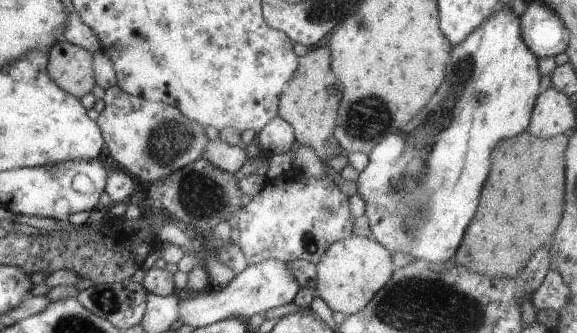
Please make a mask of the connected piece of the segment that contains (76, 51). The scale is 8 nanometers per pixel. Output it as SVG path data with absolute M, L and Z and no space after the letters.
M61 39L49 49L49 77L63 91L81 99L97 85L93 71L93 53Z

